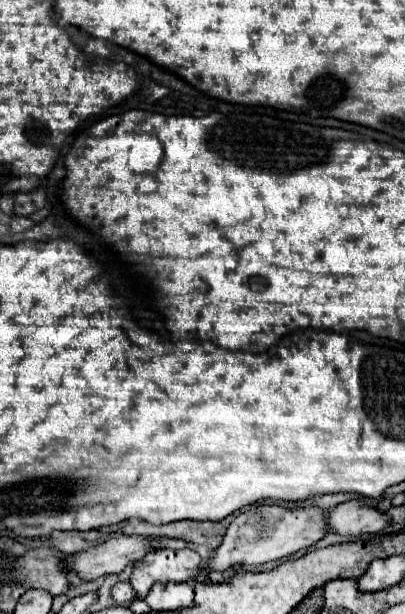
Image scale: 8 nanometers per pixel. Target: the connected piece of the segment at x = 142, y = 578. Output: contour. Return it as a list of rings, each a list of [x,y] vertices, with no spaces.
[[[190,548],[154,550],[142,562],[134,564],[130,582],[138,598],[146,598],[146,594],[156,582],[170,584],[170,582],[186,582],[194,578],[200,564],[202,564],[200,554]]]

